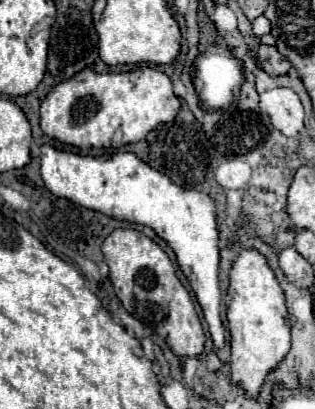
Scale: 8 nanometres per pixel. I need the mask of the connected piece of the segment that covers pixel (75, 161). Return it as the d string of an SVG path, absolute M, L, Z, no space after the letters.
M50 144L40 148L42 180L50 192L84 208L106 216L150 226L174 250L184 276L188 278L216 348L222 348L224 326L220 318L220 284L218 284L218 210L216 202L198 190L174 184L164 172L142 162L132 152L112 152L98 156L78 156L68 150L56 150Z

